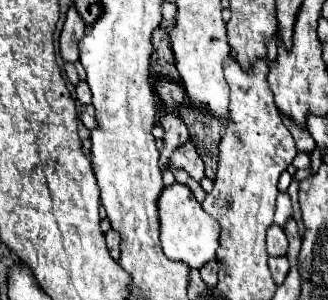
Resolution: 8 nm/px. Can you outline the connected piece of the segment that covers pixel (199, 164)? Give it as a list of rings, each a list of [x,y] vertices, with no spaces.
[[[190,142],[182,144],[170,158],[170,168],[180,168],[186,170],[196,182],[200,182],[204,178],[204,162],[198,156],[198,152],[194,150],[194,146]]]

